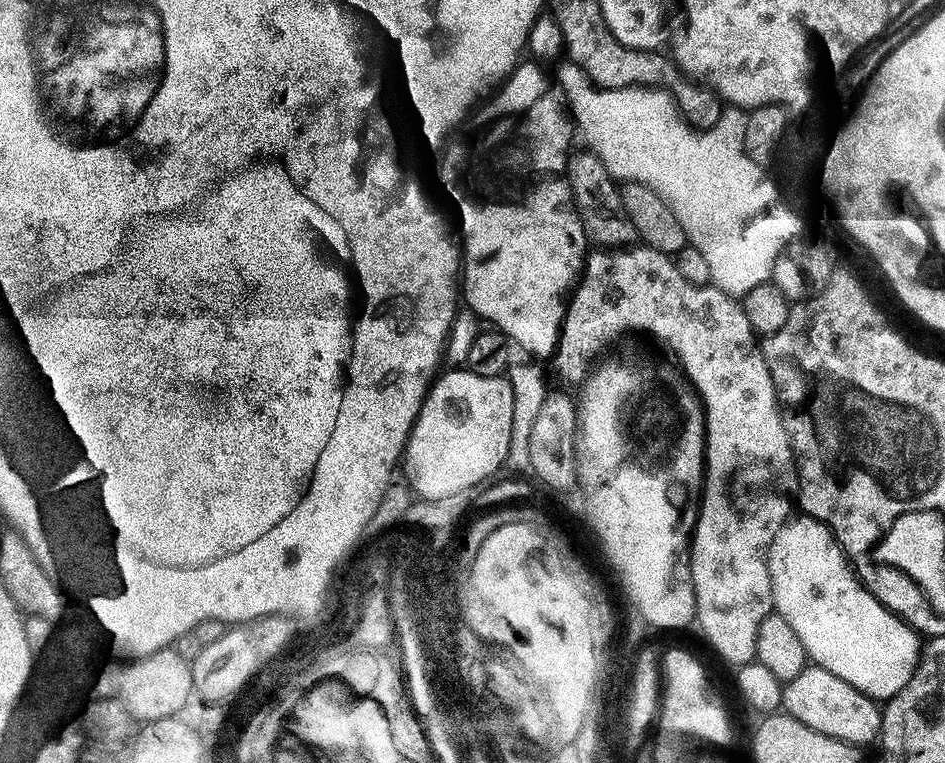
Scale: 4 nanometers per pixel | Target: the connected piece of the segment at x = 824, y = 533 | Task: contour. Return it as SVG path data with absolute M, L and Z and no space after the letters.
M803 514L789 519L772 550L772 581L776 591L774 608L786 618L786 622L790 622L790 626L794 626L813 665L830 670L830 674L838 674L838 678L850 682L850 686L884 702L910 682L920 662L922 640L916 637L917 629L909 621L886 608L879 595L875 596L870 589L860 585L844 555L845 549L832 535L832 529L821 520Z

